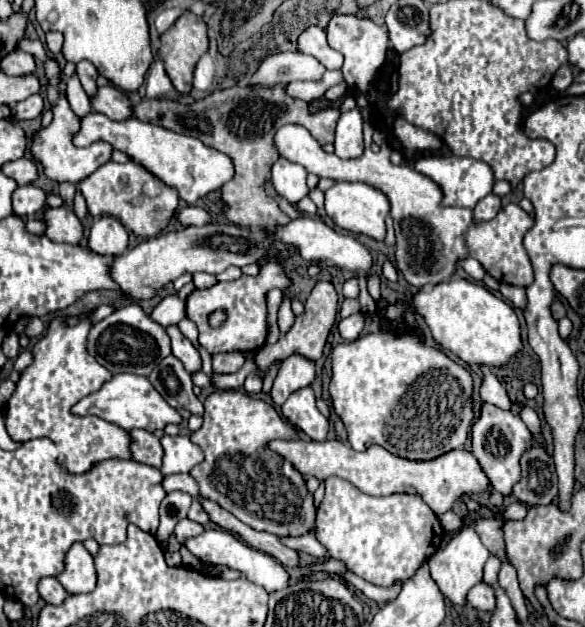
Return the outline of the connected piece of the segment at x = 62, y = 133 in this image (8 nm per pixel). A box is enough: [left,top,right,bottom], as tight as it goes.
[17,39,113,183]

